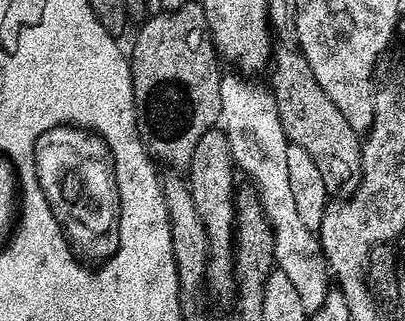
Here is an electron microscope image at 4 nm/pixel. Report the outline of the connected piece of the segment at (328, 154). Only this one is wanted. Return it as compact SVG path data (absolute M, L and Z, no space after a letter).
M279 44L274 47L269 63L269 89L277 104L277 116L281 116L281 128L288 143L300 146L309 152L313 164L325 180L325 188L332 199L342 200L353 193L363 179L363 147L360 131L349 128L349 120L341 116L337 104L325 96L309 60L291 44Z

